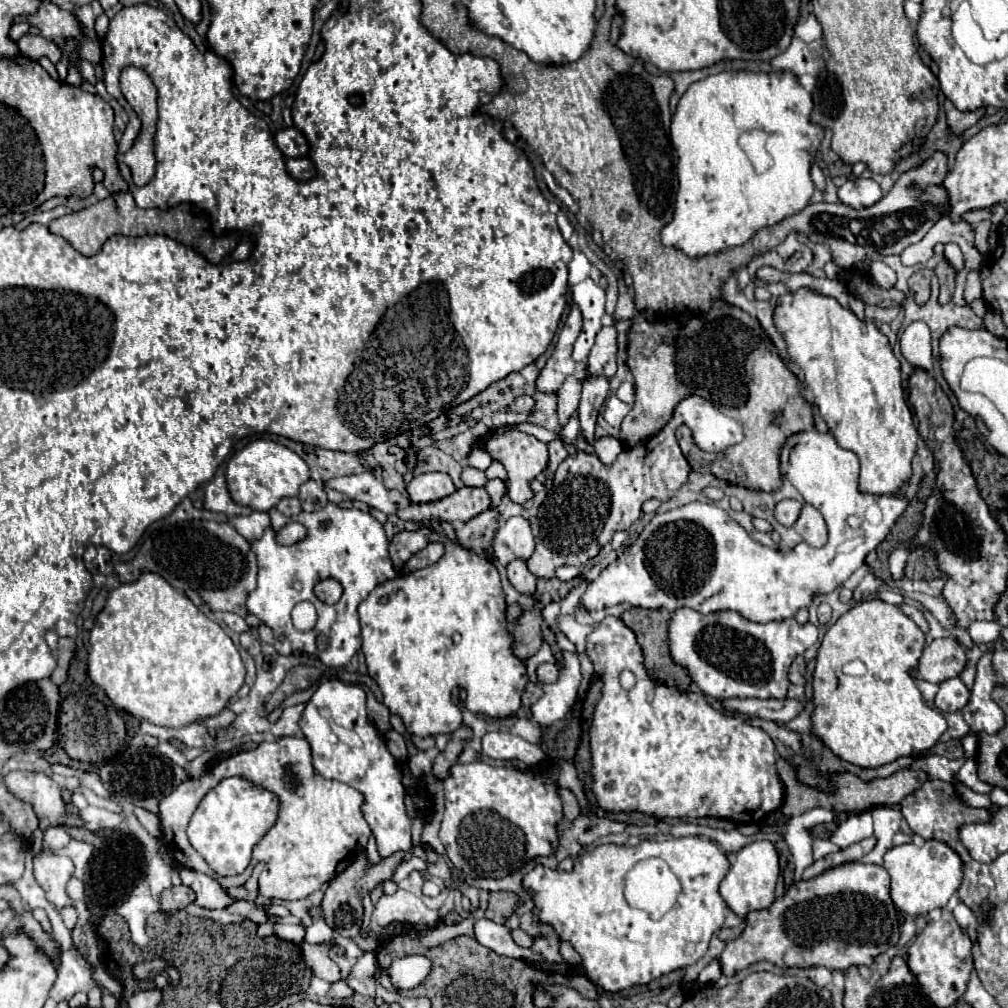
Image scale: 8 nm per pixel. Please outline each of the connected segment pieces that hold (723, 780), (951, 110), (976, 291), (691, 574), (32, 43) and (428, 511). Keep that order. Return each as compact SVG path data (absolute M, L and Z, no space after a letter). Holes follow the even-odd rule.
M605 617L595 631L587 637L587 655L591 657L595 671L601 673L601 681L603 681L603 695L595 707L595 715L593 715L593 723L589 729L589 739L591 739L591 791L595 795L595 801L601 809L611 811L611 813L621 813L621 811L641 811L647 815L655 815L659 819L671 817L671 819L697 819L697 817L715 817L715 819L733 819L735 823L747 825L753 823L757 825L763 817L767 817L769 813L777 811L783 803L783 783L781 777L777 773L775 761L777 761L777 751L773 747L773 741L769 739L769 735L765 735L765 731L749 727L741 715L729 717L723 715L719 711L715 711L701 693L685 693L685 695L673 695L673 691L669 691L669 687L657 687L657 683L653 683L653 679L649 679L649 675L645 675L645 667L641 667L641 647L637 647L637 639L633 639L633 631L629 631L629 627L625 627L621 623L621 619L617 617ZM621 671L633 671L637 683L633 689L623 691L621 683L619 683L619 675Z
M949 99L945 101L945 111L947 111L947 123L949 123L949 129L951 129L953 135L963 133L967 127L975 125L975 123L986 114L986 109L982 107L977 109L977 111L973 111L973 115L965 115L965 113L961 113Z
M969 271L967 273L967 285L965 285L965 301L971 303L973 299L981 297L981 279L979 271Z
M805 431L791 435L781 453L781 473L793 483L793 487L803 495L805 501L819 501L827 503L827 527L829 527L829 541L827 545L815 549L807 543L799 543L793 551L781 553L761 543L753 541L749 533L729 517L723 509L709 503L689 503L685 507L657 513L641 531L637 541L627 547L603 573L587 587L585 595L579 601L579 609L595 611L605 609L619 603L631 603L633 607L643 609L667 609L675 611L679 607L691 607L695 611L719 611L719 609L733 609L745 615L749 621L755 623L769 623L795 617L801 607L809 607L813 595L817 593L831 593L839 587L847 577L865 563L867 553L871 553L891 531L897 517L905 511L907 499L897 499L897 495L865 495L857 487L859 479L859 459L851 451L837 447L835 439L829 433L819 431ZM857 515L861 525L853 529L847 519Z
M27 33L25 37L19 39L17 47L19 47L19 51L21 51L23 55L27 55L27 57L31 57L31 59L35 59L35 61L45 55L45 57L51 59L51 63L57 63L57 61L63 57L61 49L59 49L53 41L45 39L43 35Z
M463 487L445 499L399 509L397 517L415 523L425 523L429 519L453 523L453 521L469 521L475 515L487 511L489 507L491 499L483 487Z

